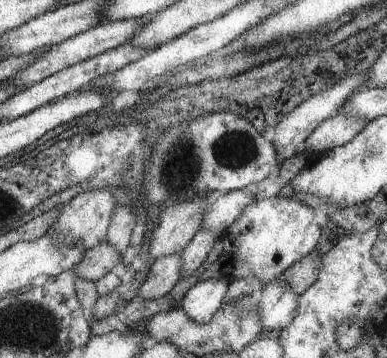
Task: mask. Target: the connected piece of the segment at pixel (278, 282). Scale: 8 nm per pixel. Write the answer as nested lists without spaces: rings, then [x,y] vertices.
[[[281,277],[268,282],[259,292],[258,317],[262,333],[276,335],[296,317],[299,295],[295,294]]]

